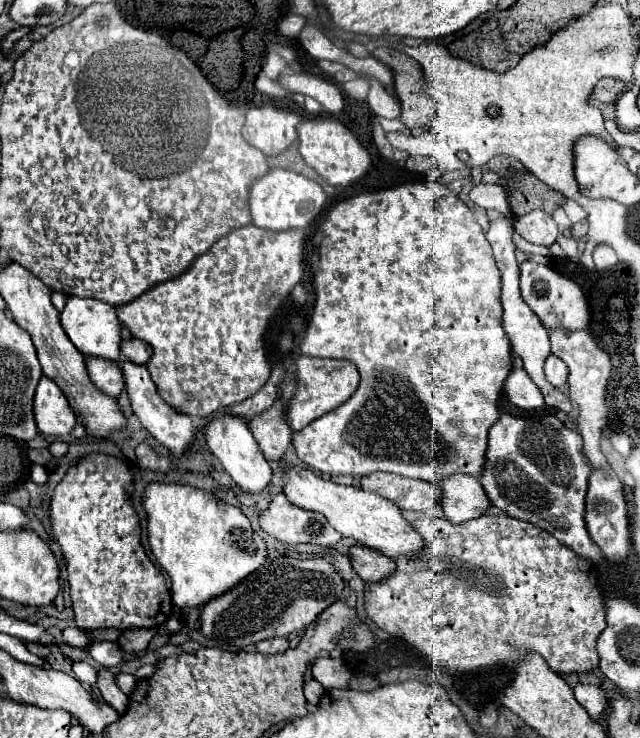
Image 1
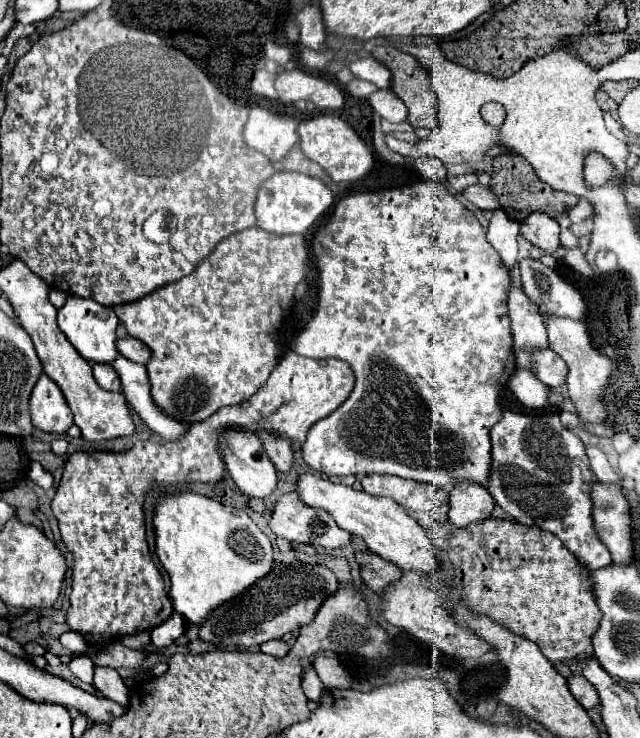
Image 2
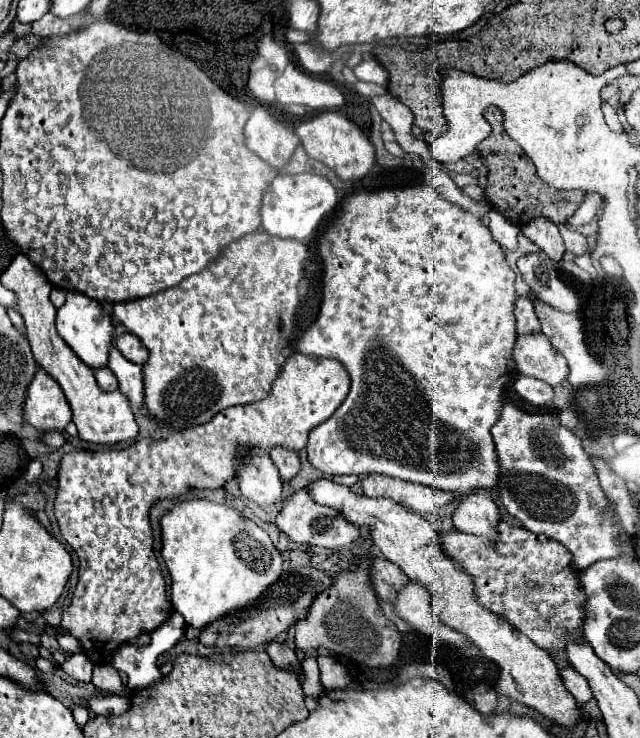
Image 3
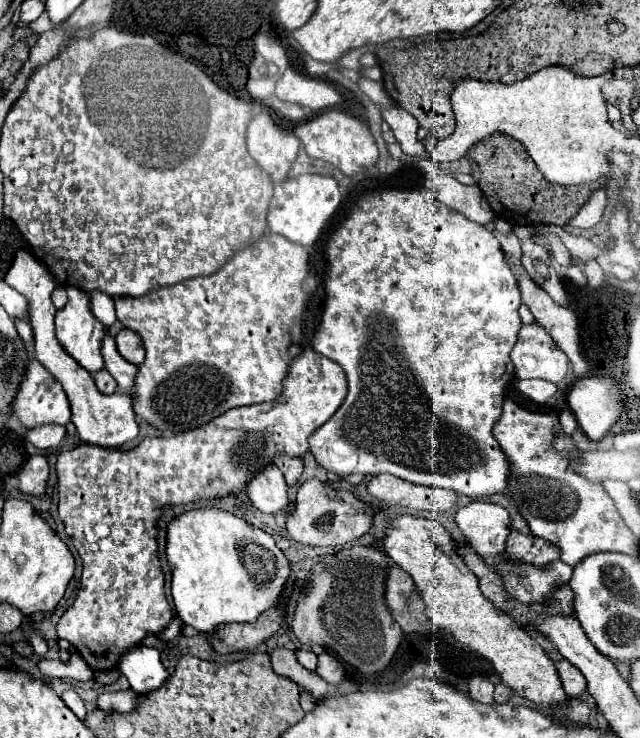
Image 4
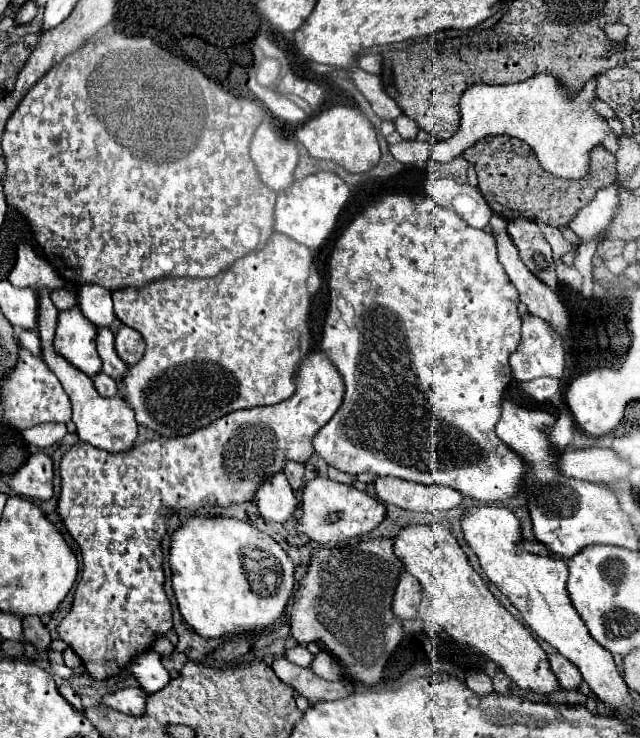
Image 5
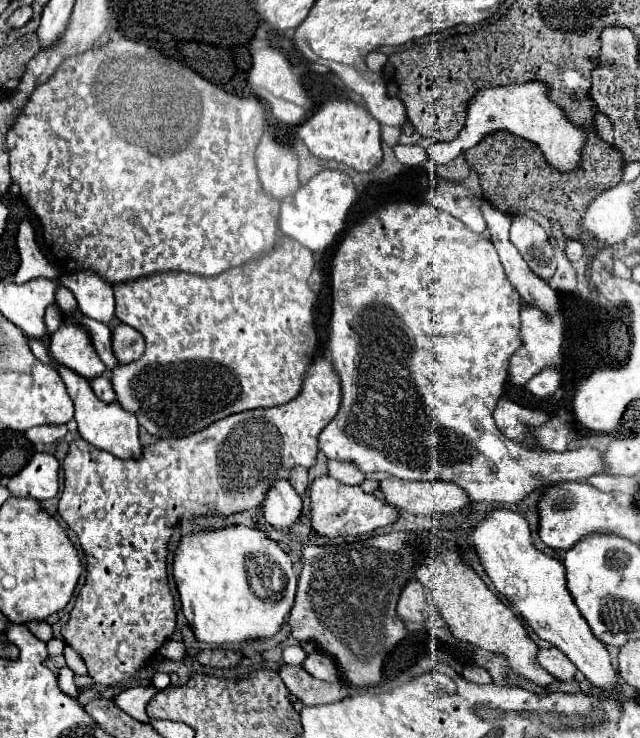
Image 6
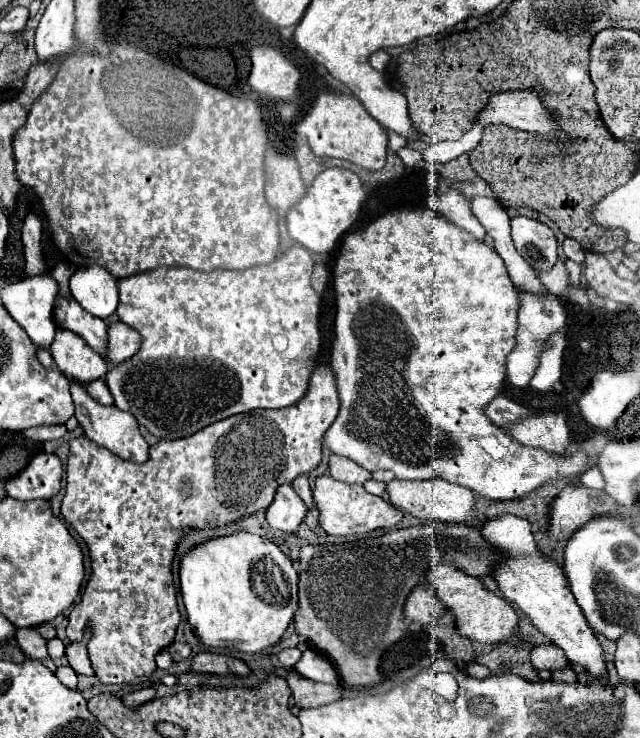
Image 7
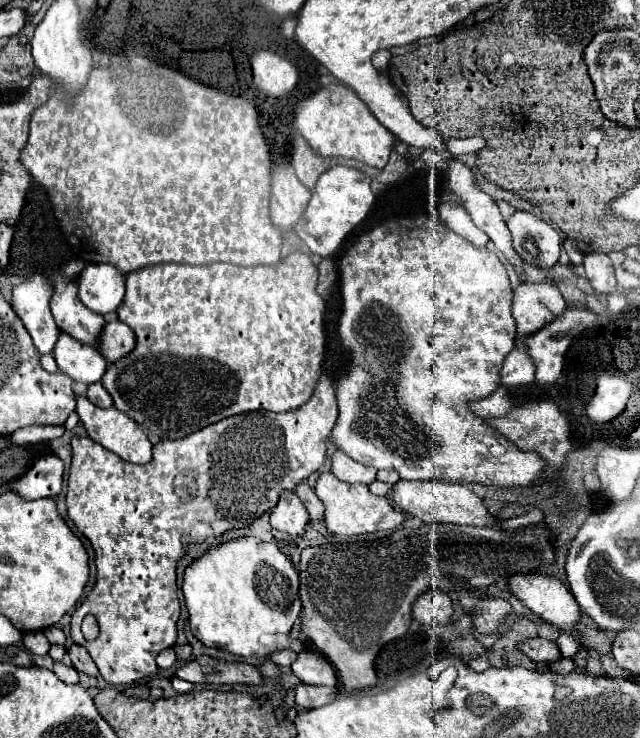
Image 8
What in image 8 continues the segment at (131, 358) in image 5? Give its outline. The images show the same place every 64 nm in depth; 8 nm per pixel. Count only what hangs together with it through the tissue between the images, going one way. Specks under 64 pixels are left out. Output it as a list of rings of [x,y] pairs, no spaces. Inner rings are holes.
[[[112,320],[112,322],[104,324],[104,328],[98,336],[98,350],[108,362],[120,360],[132,348],[134,348],[134,334],[130,332],[130,328],[124,322]]]

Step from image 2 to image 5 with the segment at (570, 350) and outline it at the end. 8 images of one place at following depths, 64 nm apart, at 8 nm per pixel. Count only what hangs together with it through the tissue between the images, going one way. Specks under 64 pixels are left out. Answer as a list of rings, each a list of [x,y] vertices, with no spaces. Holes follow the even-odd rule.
[[[492,214],[492,218],[490,218],[490,228],[492,228],[492,234],[494,234],[494,238],[496,238],[498,260],[500,260],[500,264],[504,266],[510,282],[518,288],[518,292],[520,292],[520,302],[524,302],[524,304],[528,306],[528,312],[532,312],[532,314],[540,316],[542,320],[546,320],[548,324],[552,324],[552,326],[556,328],[556,332],[560,332],[562,338],[568,340],[568,322],[570,322],[570,320],[568,320],[568,310],[564,308],[564,304],[560,302],[560,298],[556,296],[556,292],[550,290],[544,282],[540,282],[540,280],[522,264],[522,260],[520,260],[520,256],[518,256],[518,248],[512,244],[506,226],[508,226],[508,220],[504,220],[504,218],[498,216],[498,214]]]

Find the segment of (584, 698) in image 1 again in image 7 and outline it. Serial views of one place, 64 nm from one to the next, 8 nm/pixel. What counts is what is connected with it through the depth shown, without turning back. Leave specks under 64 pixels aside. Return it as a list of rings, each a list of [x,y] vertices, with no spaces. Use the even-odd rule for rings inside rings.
[[[552,642],[534,646],[530,650],[530,660],[538,670],[556,670],[556,668],[562,668],[564,664],[568,664],[564,652],[558,646],[554,646]]]

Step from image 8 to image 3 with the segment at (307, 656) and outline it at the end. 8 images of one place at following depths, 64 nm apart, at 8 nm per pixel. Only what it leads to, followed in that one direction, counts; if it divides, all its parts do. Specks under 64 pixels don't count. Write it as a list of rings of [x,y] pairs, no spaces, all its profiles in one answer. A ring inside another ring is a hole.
[[[318,656],[318,666],[320,666],[320,682],[324,684],[326,690],[340,690],[350,684],[348,670],[334,656]]]

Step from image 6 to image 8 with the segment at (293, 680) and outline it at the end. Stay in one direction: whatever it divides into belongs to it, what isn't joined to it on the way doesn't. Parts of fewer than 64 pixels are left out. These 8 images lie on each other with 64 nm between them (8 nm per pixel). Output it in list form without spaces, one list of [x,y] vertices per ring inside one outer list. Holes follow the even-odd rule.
[[[306,684],[296,686],[296,704],[302,708],[320,708],[336,698],[338,690],[336,688],[314,688]]]

